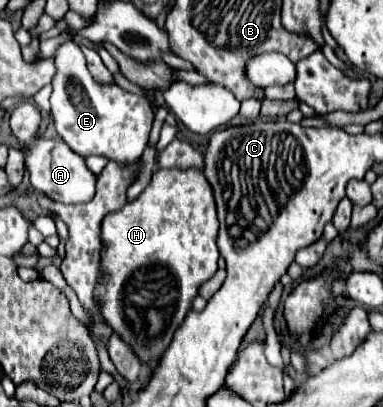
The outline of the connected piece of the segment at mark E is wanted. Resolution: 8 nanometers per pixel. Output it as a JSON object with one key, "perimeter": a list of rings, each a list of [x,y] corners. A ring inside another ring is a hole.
{"perimeter":[[[64,43],[56,51],[56,77],[52,81],[52,117],[64,143],[82,157],[102,155],[118,165],[136,163],[148,143],[154,111],[144,95],[134,95],[118,85],[100,85],[86,69],[84,55],[76,43]]]}

